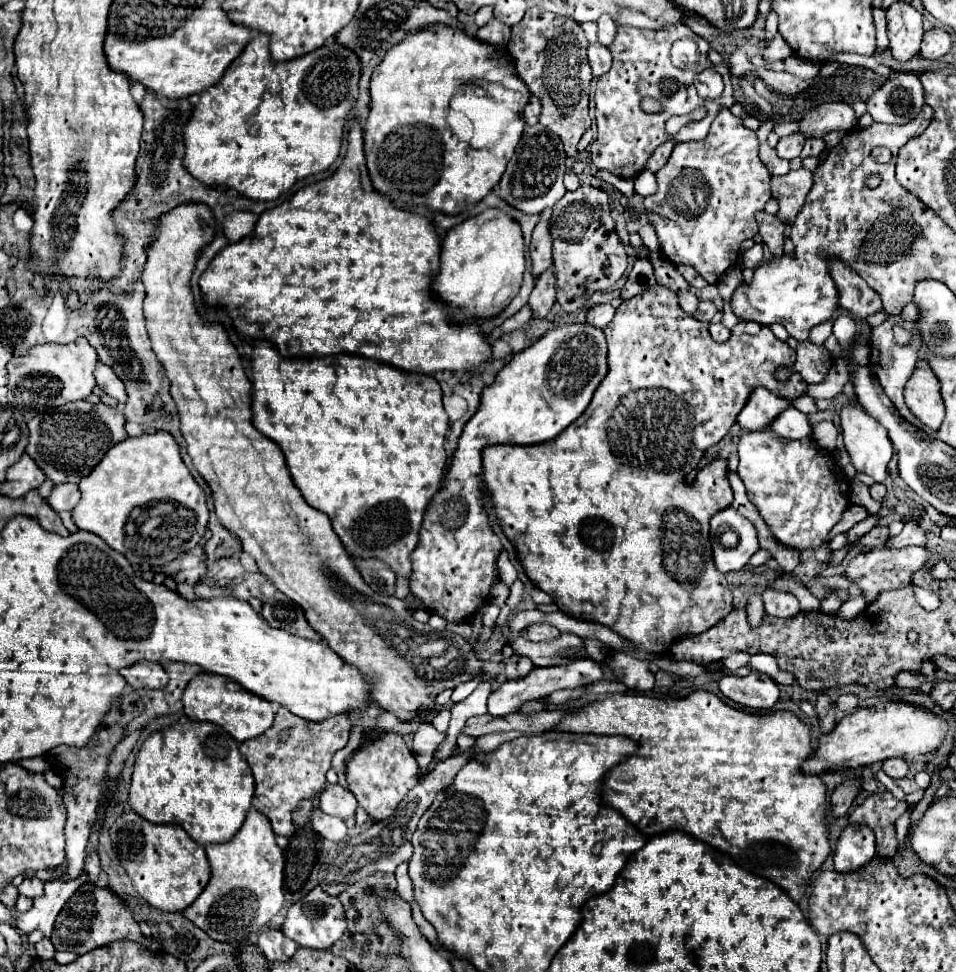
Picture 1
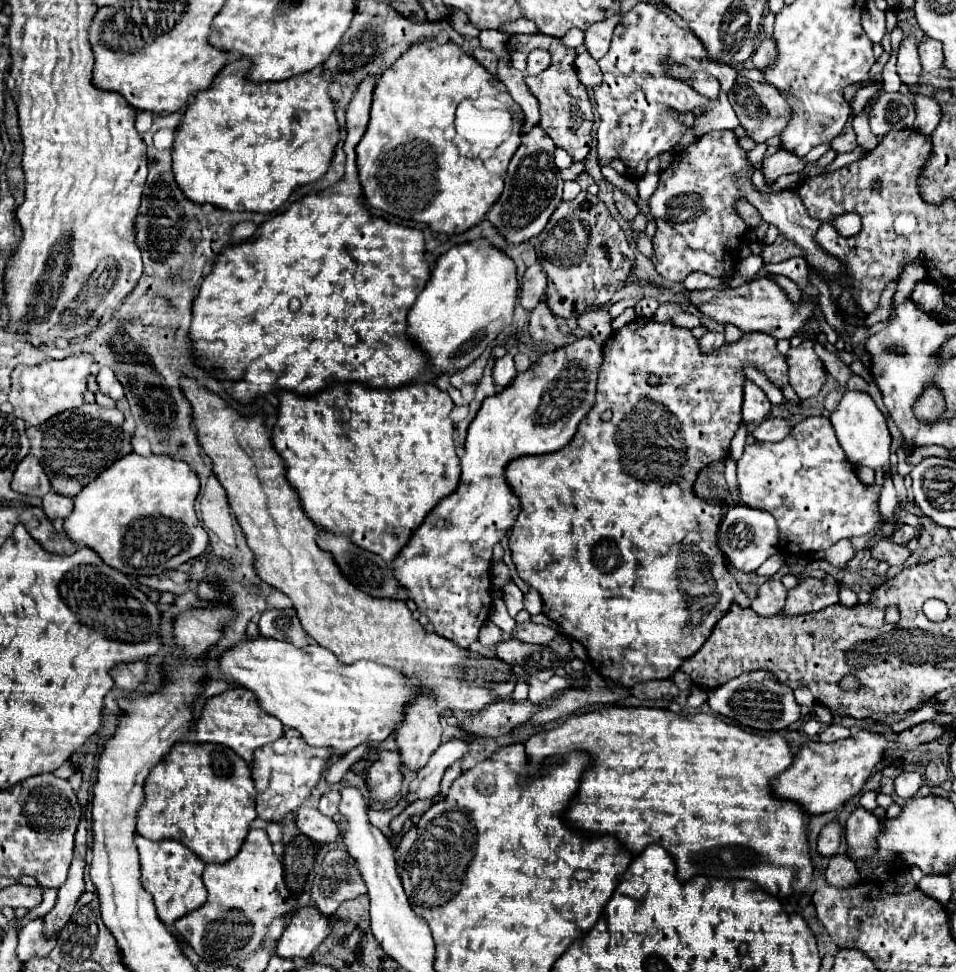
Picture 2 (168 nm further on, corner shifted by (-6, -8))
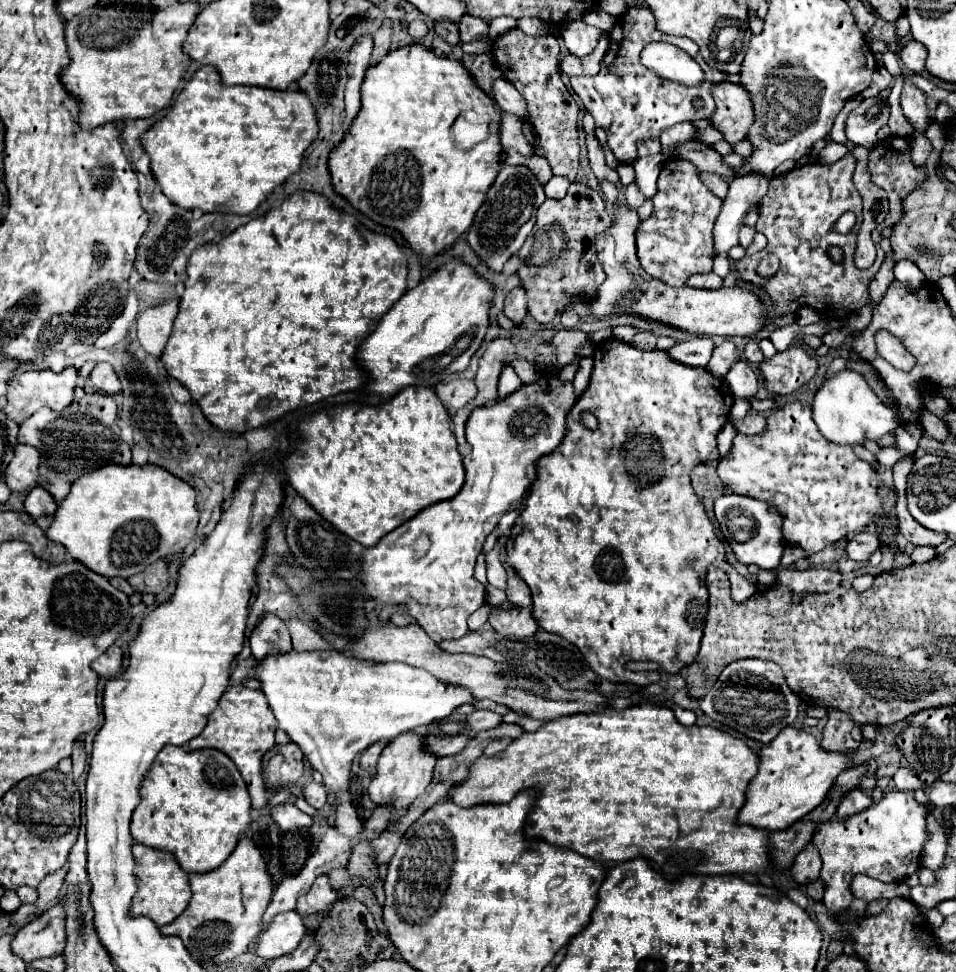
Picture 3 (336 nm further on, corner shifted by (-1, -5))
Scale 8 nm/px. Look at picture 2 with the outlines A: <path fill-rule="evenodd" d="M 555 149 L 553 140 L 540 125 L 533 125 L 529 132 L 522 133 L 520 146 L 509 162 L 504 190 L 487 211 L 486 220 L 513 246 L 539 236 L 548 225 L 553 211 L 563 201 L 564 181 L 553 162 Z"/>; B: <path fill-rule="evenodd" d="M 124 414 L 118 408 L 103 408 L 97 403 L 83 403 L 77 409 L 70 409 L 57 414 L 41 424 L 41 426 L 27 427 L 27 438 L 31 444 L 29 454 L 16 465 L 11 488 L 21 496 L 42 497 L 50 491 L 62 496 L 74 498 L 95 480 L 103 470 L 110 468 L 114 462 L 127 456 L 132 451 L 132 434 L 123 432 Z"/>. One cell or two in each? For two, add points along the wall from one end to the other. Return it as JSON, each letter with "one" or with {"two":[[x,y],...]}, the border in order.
{"A":"one","B":{"two":[[30,453],[38,459],[44,473],[48,477],[52,490]]}}

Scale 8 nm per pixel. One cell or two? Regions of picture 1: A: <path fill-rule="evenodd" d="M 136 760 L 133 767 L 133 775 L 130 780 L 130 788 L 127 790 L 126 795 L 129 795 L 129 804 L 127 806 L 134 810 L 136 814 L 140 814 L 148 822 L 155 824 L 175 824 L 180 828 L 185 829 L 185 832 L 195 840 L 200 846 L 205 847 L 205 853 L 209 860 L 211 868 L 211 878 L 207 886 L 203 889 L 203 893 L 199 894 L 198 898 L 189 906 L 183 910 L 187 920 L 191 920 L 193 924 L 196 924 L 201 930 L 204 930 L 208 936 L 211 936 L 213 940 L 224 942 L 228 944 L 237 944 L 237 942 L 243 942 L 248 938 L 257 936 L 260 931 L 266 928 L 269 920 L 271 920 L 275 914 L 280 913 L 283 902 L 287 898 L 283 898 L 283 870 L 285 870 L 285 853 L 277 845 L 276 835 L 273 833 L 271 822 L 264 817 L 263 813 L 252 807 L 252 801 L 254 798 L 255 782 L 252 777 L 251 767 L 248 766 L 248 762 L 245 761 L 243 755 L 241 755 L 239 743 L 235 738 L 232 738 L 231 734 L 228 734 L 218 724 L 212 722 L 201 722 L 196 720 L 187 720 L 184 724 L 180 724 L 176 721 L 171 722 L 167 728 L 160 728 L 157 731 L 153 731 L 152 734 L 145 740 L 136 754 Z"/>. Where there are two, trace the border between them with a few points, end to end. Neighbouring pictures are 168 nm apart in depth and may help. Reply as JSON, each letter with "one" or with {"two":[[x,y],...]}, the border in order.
{"A":{"two":[[252,808],[246,812],[241,825],[229,839],[224,842],[212,842],[205,847]]}}

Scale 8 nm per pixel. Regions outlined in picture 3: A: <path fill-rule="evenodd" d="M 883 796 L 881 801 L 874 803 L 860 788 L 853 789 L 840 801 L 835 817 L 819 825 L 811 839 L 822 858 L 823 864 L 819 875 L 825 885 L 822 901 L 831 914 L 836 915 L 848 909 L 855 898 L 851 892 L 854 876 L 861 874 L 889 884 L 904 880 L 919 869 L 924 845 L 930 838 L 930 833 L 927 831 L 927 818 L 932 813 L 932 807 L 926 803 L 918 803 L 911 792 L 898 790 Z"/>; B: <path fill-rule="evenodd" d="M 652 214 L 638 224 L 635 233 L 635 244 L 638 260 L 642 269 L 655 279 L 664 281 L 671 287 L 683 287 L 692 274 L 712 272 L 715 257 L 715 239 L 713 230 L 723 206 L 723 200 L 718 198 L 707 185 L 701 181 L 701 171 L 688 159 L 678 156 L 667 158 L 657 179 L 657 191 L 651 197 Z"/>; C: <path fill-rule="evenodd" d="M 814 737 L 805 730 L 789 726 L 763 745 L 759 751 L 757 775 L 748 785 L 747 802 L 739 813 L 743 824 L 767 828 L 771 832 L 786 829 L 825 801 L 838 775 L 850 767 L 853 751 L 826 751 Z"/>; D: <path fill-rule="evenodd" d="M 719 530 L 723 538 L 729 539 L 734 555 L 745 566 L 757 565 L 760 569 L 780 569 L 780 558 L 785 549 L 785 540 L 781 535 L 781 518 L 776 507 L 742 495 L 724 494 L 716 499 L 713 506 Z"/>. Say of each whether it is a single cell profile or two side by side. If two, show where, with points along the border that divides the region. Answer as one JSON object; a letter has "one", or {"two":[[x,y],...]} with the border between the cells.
{"A":{"two":[[873,802],[866,810],[851,817],[844,819],[834,817]]},"B":"one","C":"one","D":"one"}

